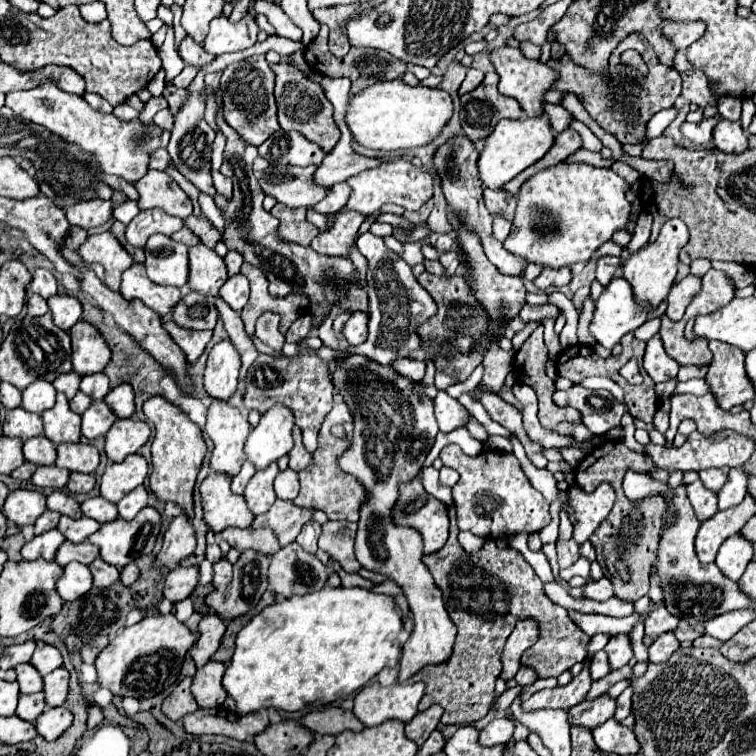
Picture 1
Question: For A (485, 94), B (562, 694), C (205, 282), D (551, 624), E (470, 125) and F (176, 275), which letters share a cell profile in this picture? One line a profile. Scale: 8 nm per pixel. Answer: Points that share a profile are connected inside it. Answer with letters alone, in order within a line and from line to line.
A E
B
C
D
F

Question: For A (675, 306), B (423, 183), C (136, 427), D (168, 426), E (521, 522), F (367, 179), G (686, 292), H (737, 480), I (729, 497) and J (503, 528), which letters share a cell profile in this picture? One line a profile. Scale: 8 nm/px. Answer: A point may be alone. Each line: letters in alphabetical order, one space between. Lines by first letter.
A G
B F
C
D
E J
H I

